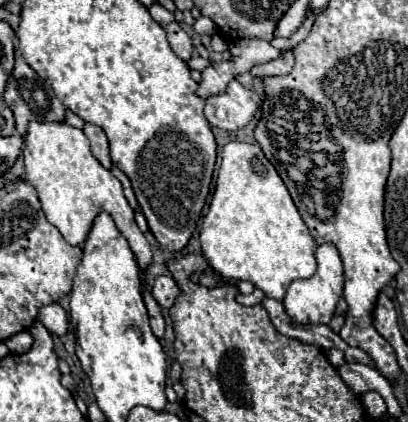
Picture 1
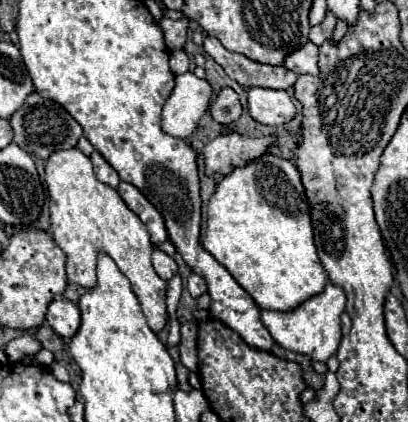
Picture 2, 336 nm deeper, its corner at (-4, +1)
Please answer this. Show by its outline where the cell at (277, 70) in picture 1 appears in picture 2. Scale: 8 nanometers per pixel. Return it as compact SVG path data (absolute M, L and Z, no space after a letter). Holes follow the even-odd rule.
M204 38L204 50L224 68L224 72L236 80L240 86L260 86L274 90L288 90L296 84L296 74L284 66L268 66L254 60L248 60L242 54L226 50L216 38Z

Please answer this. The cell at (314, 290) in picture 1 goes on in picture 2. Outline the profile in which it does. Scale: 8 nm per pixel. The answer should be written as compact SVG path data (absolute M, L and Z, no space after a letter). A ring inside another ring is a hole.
M328 282L324 292L320 292L318 296L312 296L310 300L300 304L296 310L292 310L292 312L262 310L260 320L268 328L274 342L280 344L282 348L292 350L296 354L304 354L304 356L318 360L318 362L326 362L330 356L336 354L340 338L342 338L340 316L344 312L344 304L346 304L344 290Z

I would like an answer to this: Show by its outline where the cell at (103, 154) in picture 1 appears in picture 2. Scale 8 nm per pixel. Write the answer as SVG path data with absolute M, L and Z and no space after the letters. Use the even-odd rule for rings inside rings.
M94 152L92 154L92 164L94 164L94 172L96 172L96 178L104 184L108 184L110 188L118 188L118 182L120 182L120 176L116 174L116 170L98 154Z

